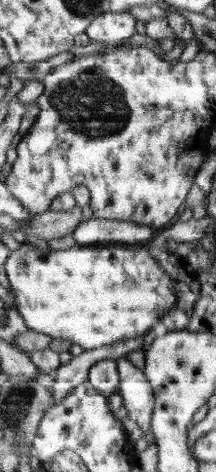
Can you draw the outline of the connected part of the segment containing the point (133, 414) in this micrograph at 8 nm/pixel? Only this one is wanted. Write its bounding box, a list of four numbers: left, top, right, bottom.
[117,357,157,445]

